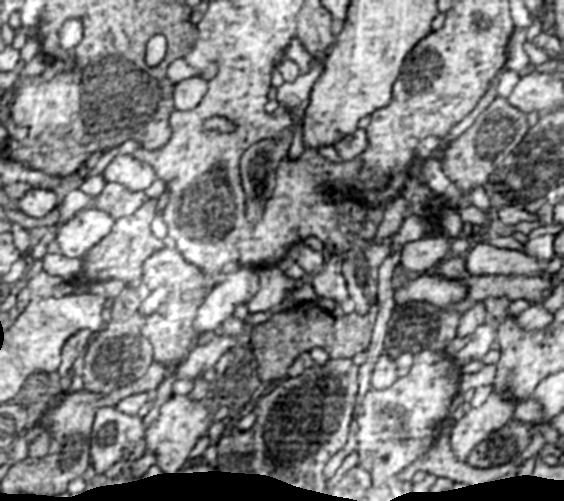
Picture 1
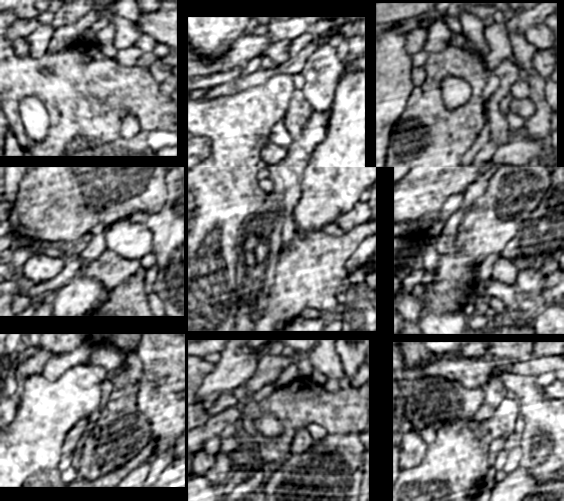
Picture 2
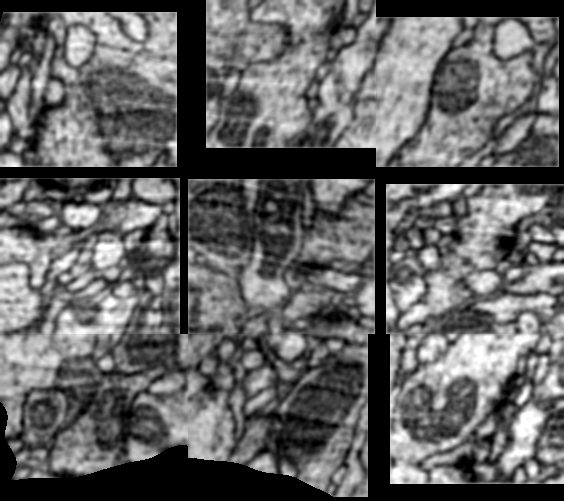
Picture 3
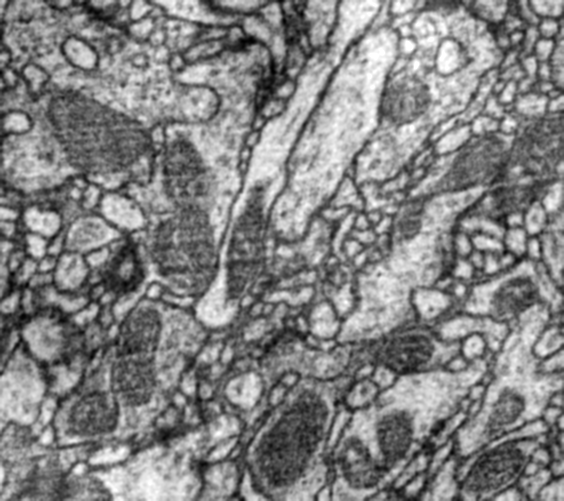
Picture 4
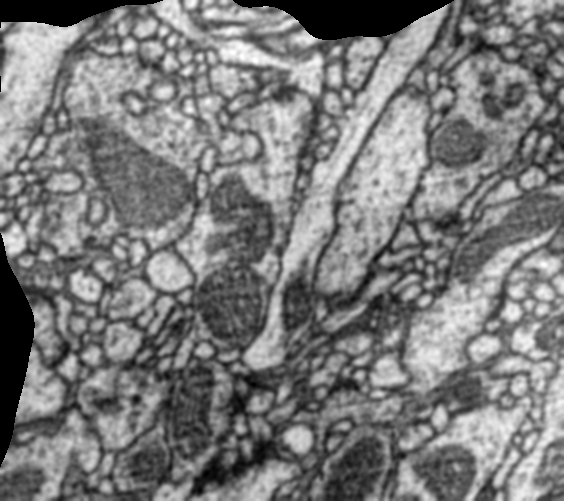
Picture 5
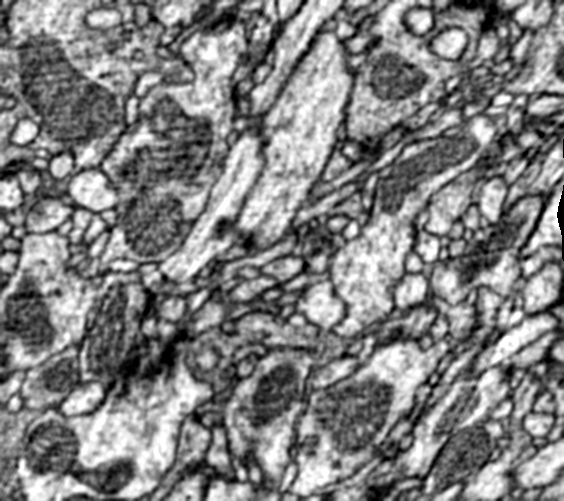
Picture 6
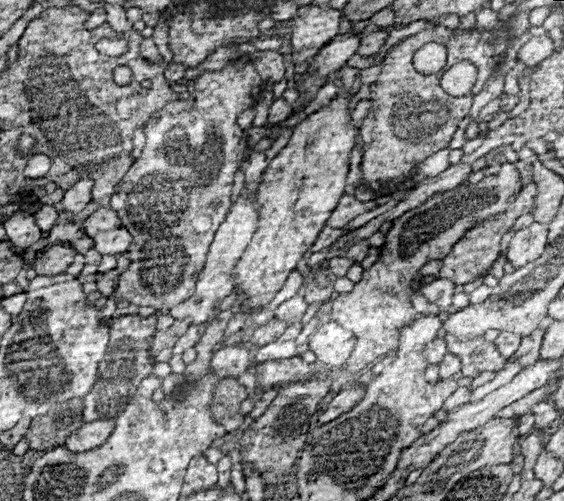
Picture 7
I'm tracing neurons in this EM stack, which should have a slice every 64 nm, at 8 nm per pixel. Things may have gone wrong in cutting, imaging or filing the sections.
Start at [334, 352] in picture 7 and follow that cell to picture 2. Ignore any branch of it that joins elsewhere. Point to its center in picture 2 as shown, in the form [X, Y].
[326, 358]

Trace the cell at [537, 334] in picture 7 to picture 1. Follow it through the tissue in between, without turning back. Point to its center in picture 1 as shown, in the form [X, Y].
[537, 316]

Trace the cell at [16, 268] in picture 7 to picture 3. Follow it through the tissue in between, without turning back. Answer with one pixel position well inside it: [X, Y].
[61, 266]

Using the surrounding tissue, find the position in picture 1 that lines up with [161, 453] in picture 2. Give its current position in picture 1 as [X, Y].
[159, 386]

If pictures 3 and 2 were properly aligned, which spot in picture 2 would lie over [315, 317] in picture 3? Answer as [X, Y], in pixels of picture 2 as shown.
[281, 384]

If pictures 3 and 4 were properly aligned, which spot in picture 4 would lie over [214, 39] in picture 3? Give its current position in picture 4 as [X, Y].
[134, 94]

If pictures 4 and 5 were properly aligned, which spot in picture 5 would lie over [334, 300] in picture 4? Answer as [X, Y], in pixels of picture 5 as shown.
[389, 348]

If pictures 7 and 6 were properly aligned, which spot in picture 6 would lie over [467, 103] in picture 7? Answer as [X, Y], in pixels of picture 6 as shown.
[455, 67]

